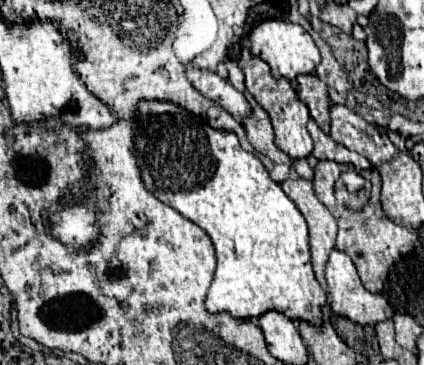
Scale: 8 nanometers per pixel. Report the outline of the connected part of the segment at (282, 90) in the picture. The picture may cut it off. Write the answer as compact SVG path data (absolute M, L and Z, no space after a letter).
M250 49L242 51L240 57L240 69L246 75L246 89L252 93L252 97L264 107L264 111L270 115L272 125L274 125L274 133L276 133L276 145L278 149L282 149L286 155L290 155L294 161L296 159L304 159L312 153L312 139L310 133L306 129L306 123L310 119L308 107L300 101L300 97L296 95L296 91L292 89L288 79L274 79L270 73L270 67L266 61L262 61L260 57L252 55Z

